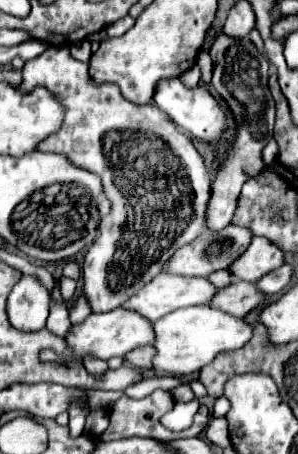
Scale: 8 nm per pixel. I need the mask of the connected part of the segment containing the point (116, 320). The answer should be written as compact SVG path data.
M117 308L117 310L105 312L105 314L91 314L83 324L73 326L65 340L79 358L83 358L85 354L93 354L101 360L109 360L111 356L125 356L127 352L135 350L137 346L155 344L155 330L153 330L153 322L147 320L145 316L141 316L139 312L127 310L127 308Z

